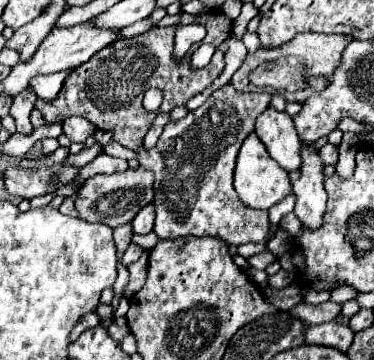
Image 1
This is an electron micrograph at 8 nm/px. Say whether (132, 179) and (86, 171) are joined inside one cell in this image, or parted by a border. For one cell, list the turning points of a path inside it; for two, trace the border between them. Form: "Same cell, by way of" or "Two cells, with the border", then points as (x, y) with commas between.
Two cells, with the border (84, 182), (97, 174), (111, 175), (123, 173), (128, 167)

